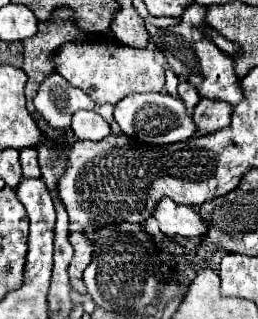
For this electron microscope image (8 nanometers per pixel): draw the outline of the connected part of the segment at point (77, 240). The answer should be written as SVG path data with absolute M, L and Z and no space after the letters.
M72 232L70 234L70 244L74 248L74 258L68 266L68 274L70 274L70 284L76 292L84 294L84 282L82 282L82 272L84 268L90 264L92 260L92 244L88 242L88 238L82 232Z

